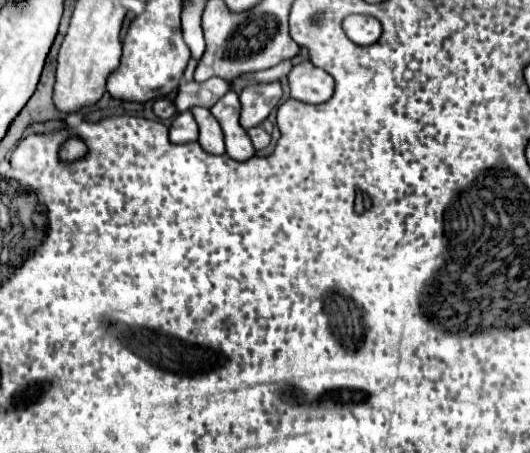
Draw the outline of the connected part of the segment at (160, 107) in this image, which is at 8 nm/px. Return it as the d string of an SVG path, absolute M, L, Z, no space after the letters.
M166 97L156 99L152 110L154 110L154 114L156 114L159 119L163 120L171 118L176 113L173 101Z

